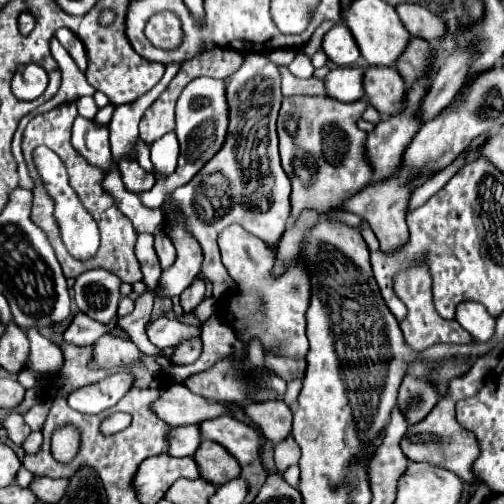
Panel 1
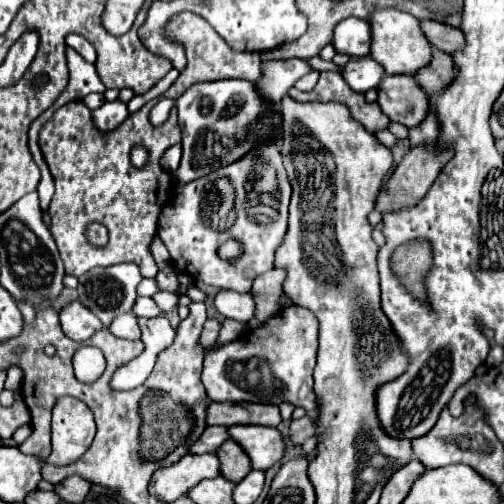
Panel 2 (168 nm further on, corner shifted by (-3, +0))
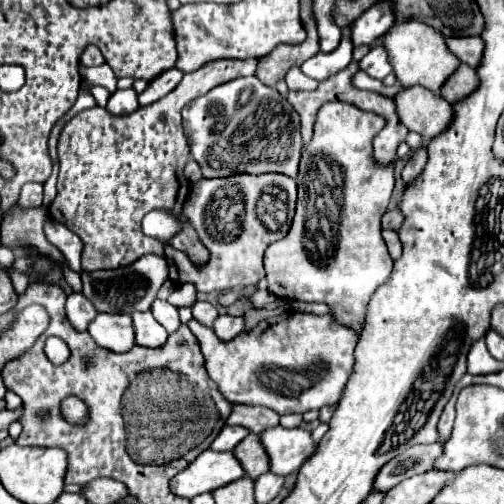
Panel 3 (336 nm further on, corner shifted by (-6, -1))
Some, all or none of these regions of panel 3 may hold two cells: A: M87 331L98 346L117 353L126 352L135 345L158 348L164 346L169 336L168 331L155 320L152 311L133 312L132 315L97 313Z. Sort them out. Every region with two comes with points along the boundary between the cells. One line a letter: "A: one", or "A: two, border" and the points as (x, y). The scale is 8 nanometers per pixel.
A: two, border (131, 315), (133, 330), (135, 344)

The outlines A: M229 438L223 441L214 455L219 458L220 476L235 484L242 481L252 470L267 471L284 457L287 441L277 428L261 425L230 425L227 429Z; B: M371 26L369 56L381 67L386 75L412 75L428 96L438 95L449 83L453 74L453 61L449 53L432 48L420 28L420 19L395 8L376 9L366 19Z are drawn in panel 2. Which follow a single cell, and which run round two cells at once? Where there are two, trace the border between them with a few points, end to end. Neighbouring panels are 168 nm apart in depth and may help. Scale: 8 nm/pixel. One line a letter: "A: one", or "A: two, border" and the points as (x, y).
A: two, border (229, 438), (246, 454), (252, 469)
B: two, border (432, 48), (428, 62), (421, 66), (413, 75)

